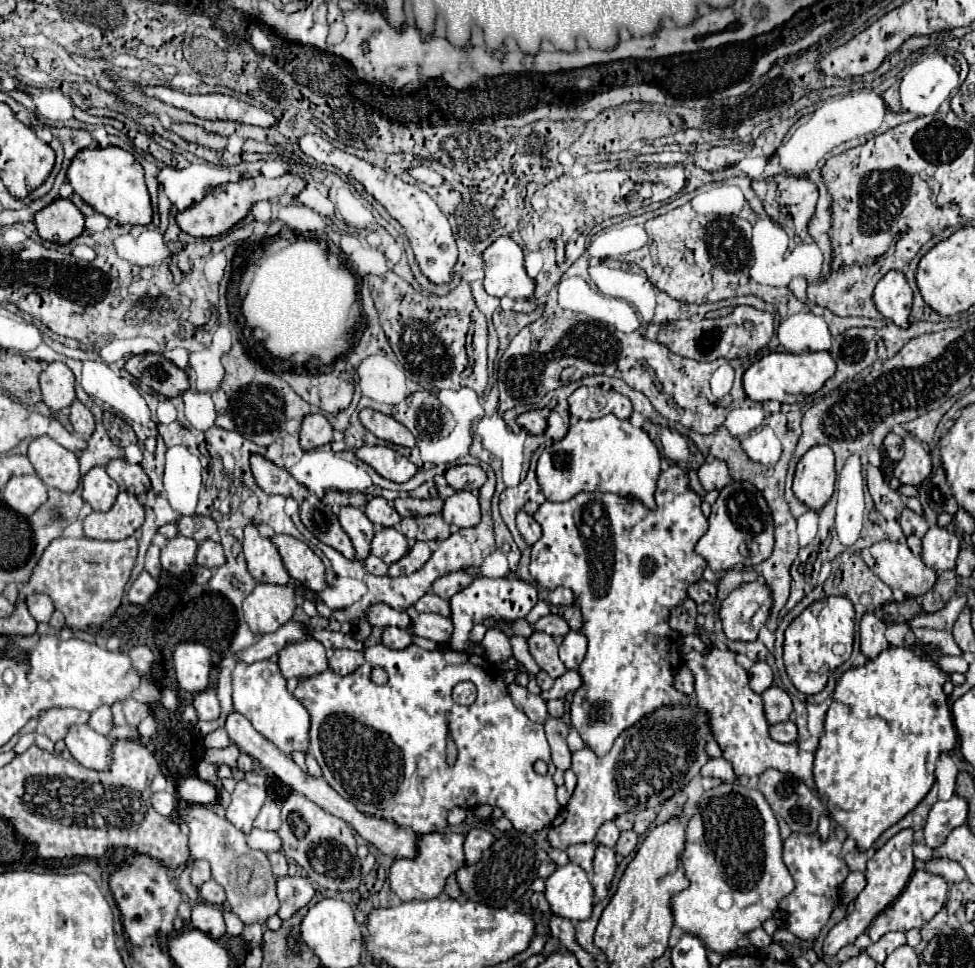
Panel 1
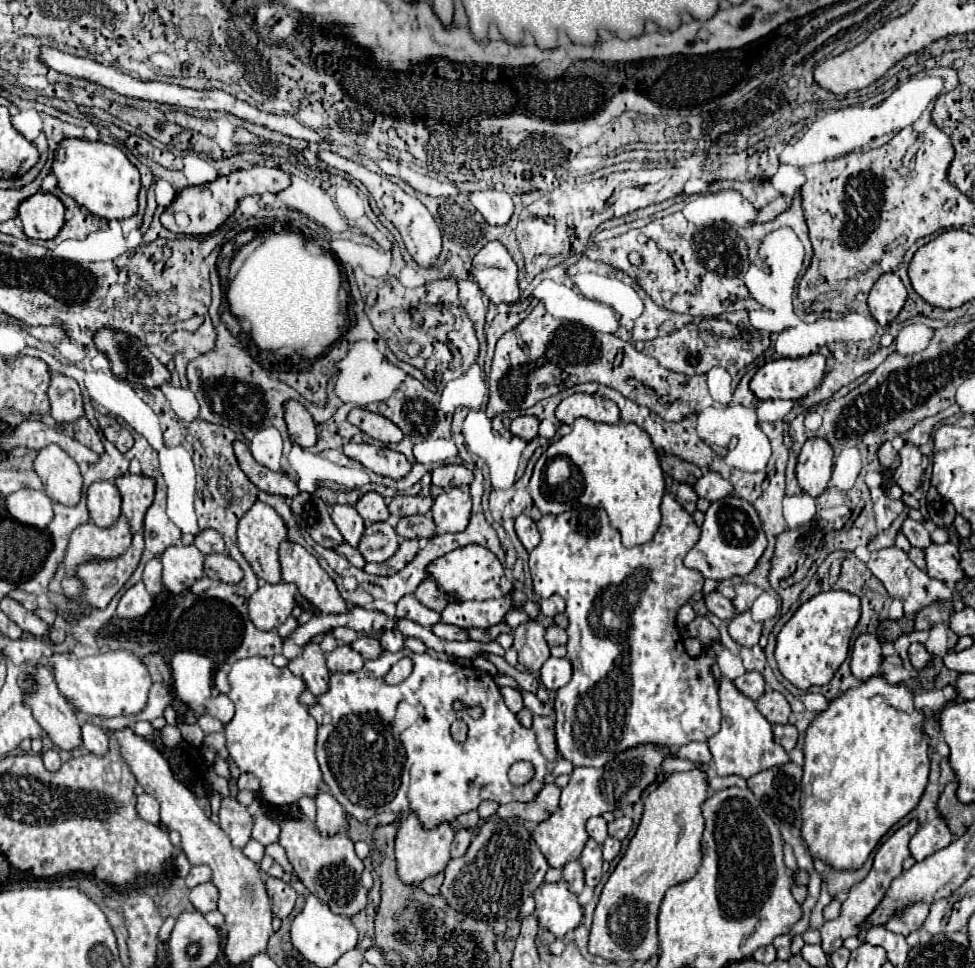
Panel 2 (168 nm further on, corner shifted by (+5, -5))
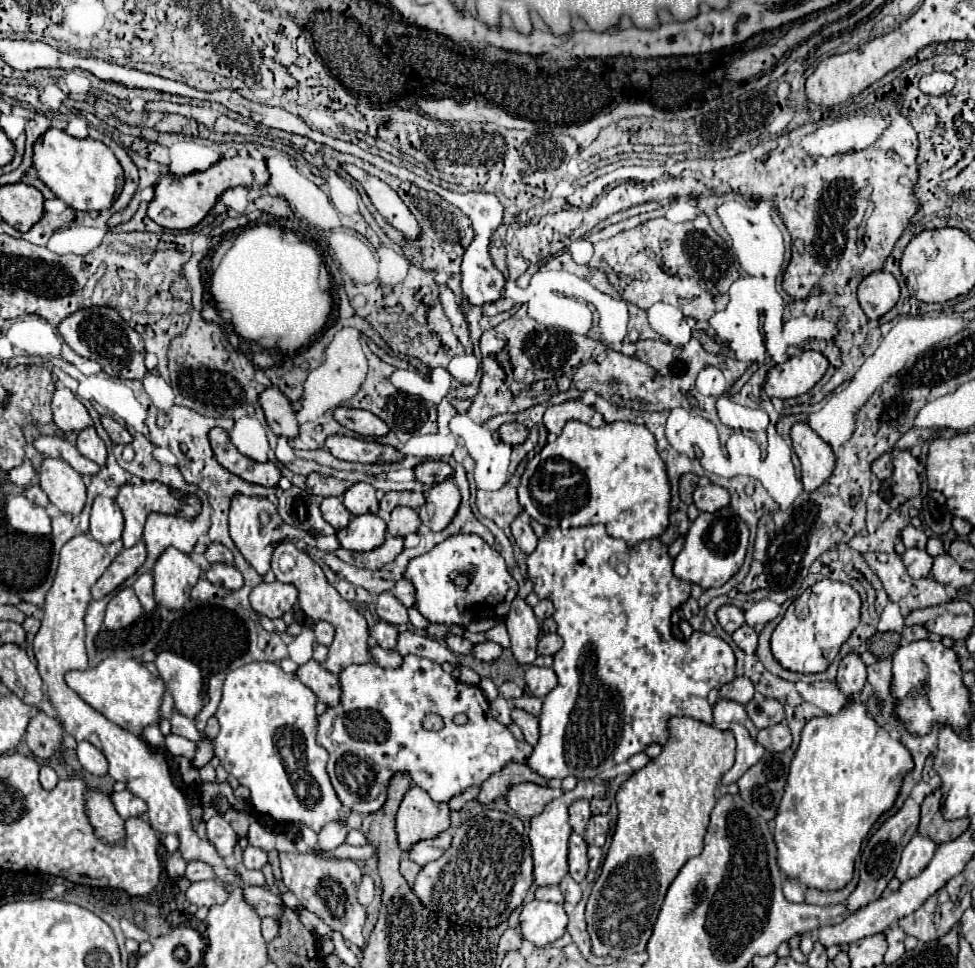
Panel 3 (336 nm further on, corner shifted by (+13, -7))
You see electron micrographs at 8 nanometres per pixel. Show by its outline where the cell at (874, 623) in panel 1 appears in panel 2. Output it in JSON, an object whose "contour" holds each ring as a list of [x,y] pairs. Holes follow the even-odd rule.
{"contour":[[[861,634],[853,646],[851,672],[857,680],[869,680],[879,674],[881,668],[881,644],[873,634]]]}

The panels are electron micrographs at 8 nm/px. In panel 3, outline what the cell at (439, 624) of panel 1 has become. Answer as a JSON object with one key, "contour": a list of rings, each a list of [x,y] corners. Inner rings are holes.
{"contour":[[[449,634],[449,636],[445,638],[445,642],[447,642],[447,646],[449,646],[455,654],[469,654],[471,648],[473,648],[473,644],[471,644],[467,638],[455,636],[455,634]]]}

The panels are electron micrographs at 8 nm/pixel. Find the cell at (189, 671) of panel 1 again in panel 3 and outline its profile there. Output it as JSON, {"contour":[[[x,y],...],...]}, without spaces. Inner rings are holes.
{"contour":[[[173,652],[157,654],[155,666],[175,700],[175,712],[187,718],[197,718],[197,714],[203,710],[203,676],[199,666]]]}

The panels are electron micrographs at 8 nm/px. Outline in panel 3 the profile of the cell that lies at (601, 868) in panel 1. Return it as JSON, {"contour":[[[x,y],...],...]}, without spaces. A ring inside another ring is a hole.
{"contour":[[[571,834],[569,838],[569,874],[575,882],[583,882],[589,870],[589,858],[587,858],[587,842],[579,834]]]}

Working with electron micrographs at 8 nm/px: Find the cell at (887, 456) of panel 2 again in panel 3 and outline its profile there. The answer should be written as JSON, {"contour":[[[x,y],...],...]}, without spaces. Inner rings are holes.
{"contour":[[[885,452],[883,456],[879,456],[873,466],[871,466],[873,474],[879,478],[879,480],[887,480],[891,474],[893,474],[893,458],[891,458],[891,452]]]}

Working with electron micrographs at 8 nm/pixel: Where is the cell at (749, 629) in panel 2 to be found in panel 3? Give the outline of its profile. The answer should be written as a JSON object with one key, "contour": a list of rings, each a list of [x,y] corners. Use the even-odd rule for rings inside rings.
{"contour":[[[741,626],[731,634],[733,642],[745,652],[745,654],[753,654],[757,648],[757,632],[751,626]]]}

